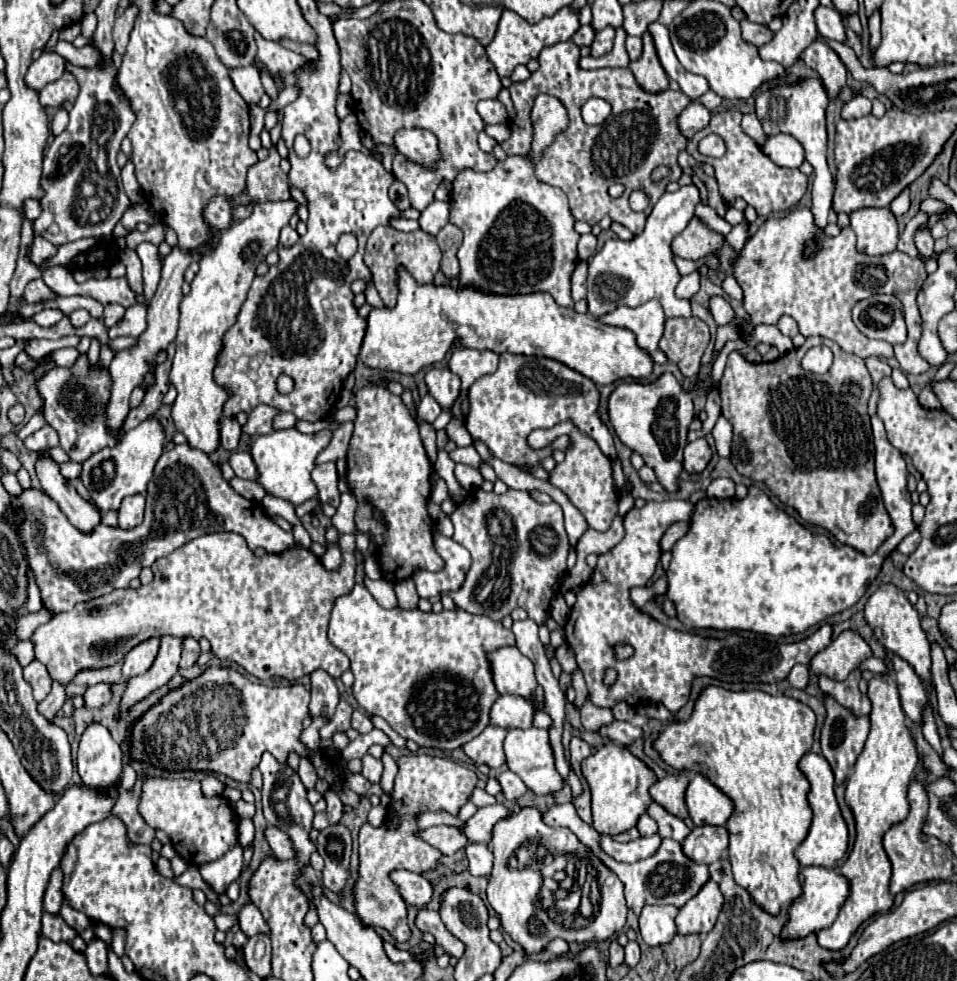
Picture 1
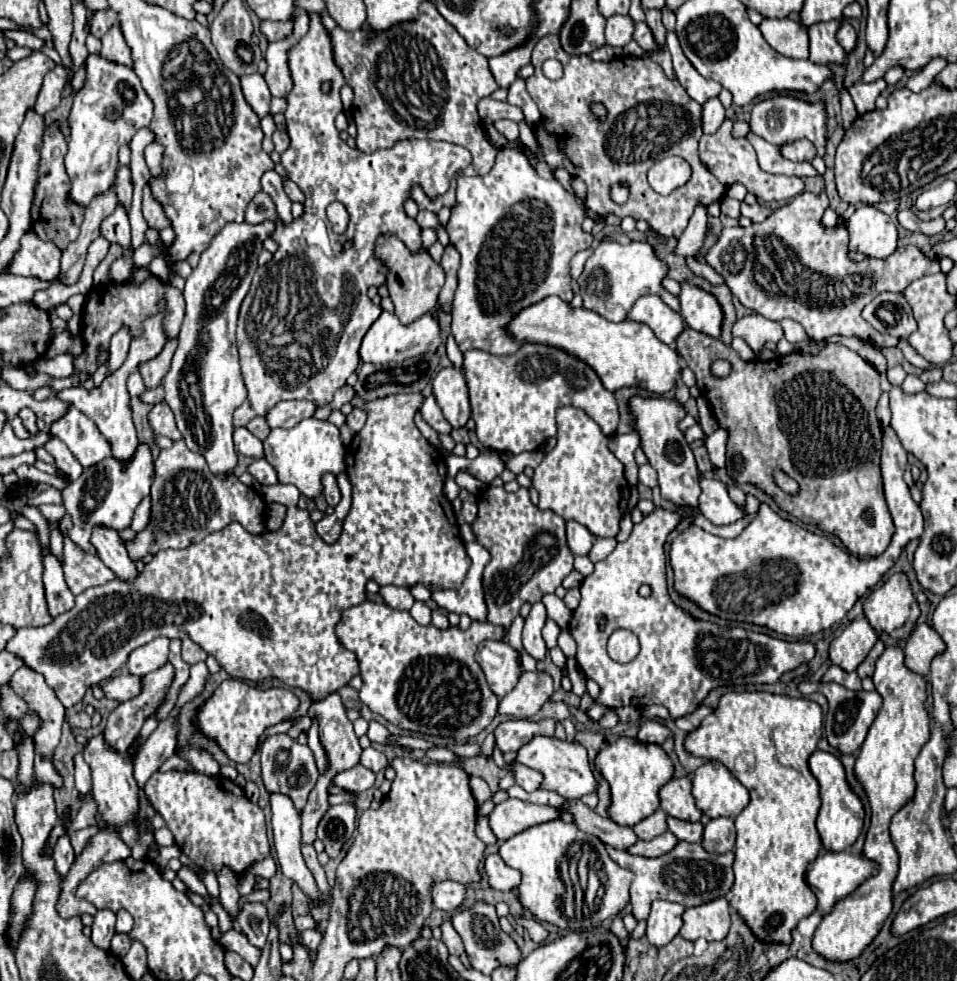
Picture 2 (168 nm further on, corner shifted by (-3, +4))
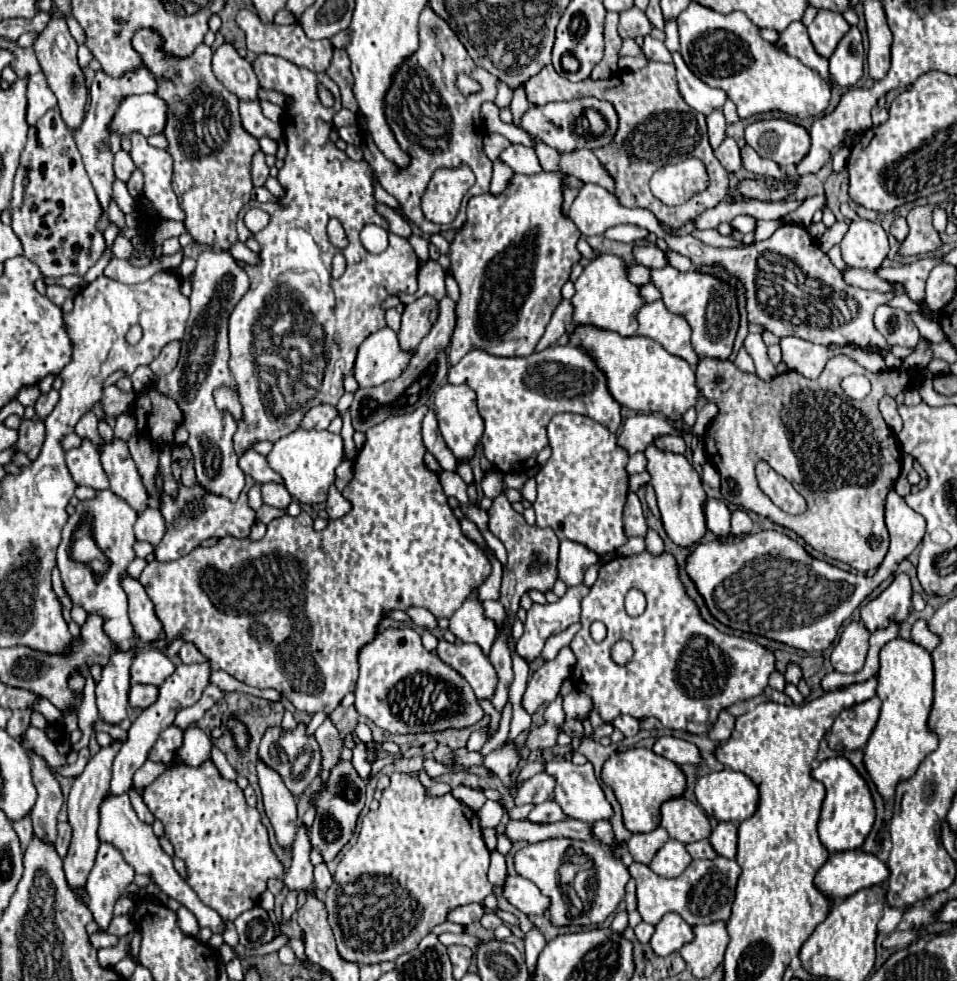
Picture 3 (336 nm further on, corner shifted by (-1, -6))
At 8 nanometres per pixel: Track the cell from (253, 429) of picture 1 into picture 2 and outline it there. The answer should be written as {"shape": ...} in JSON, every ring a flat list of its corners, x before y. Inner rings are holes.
{"shape":[[284,400,284,402,278,402,276,406,272,406,264,420,268,422,270,428,292,428,296,426,300,420,304,418,310,418,314,414,316,406,308,400]]}

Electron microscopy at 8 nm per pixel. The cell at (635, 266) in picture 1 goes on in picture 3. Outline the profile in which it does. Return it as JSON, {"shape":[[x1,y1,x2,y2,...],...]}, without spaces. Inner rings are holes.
{"shape":[[600,254,594,262,590,262,580,278,574,282,576,294,570,298,574,308,572,326,596,326,600,330,618,332,620,336,634,336,638,322,636,314,644,306,640,298,638,286,626,280,626,264,622,258,612,254]]}

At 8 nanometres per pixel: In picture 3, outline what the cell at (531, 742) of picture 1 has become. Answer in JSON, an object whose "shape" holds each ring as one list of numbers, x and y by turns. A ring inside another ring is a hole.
{"shape":[[564,758,550,760,550,762,546,762,546,772,556,778,554,800,560,804,566,818,598,822,598,820,610,820,614,816,614,810,612,810,610,802,606,800,606,796,602,792,602,786,598,784,598,780,594,776,594,768,592,768,590,762,584,764,584,766,576,766,572,762,564,760]]}

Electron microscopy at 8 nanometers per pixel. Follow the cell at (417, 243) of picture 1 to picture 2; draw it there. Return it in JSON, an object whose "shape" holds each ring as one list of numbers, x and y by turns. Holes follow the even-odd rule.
{"shape":[[388,234,380,236,376,240,374,254,380,262,386,266,386,288,390,292,390,298,396,308,396,316,402,324,410,324,412,320,420,318,424,312,434,310,438,294,444,286,444,270,442,266,428,254,426,248,420,248,418,252,412,252,398,236]]}

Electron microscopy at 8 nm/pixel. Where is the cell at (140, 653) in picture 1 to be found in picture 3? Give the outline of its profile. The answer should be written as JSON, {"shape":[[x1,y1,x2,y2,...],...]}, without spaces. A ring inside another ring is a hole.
{"shape":[[142,648,132,662,132,682,160,686,174,670,174,662,164,652,156,648]]}

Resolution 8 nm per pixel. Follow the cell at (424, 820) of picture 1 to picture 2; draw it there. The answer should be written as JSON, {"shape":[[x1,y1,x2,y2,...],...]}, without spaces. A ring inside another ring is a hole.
{"shape":[[484,816,476,818,476,836,484,842,484,844,494,844,496,836,492,834,492,830,488,828,488,820]]}

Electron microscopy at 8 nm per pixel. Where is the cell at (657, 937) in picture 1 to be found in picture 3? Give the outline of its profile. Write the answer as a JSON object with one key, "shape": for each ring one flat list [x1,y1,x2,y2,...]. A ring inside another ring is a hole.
{"shape":[[666,914,666,918,662,918,662,922,656,924,656,932,650,944,658,956,668,956,692,940,692,926,688,926,678,914]]}

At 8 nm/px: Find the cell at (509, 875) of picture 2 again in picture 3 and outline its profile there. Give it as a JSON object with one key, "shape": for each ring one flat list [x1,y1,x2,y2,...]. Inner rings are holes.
{"shape":[[508,876,504,884,504,896,522,910,526,916,544,916,550,908,550,898,544,896,536,884,522,876]]}

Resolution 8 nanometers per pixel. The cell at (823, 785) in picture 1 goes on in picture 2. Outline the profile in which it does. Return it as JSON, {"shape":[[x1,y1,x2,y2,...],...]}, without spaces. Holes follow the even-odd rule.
{"shape":[[816,750,812,752,810,760,810,770,814,774,814,778,820,784,820,798,822,798,822,808,816,820,816,828,822,840,822,848,828,852,842,852,846,848,850,848,856,838,862,832,862,824,864,824,864,808,860,798,848,788,846,784,846,776,844,776,844,766,840,764,840,760,828,752]]}

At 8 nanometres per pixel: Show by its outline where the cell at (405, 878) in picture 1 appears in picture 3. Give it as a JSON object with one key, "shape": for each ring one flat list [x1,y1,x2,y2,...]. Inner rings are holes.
{"shape":[[466,904,466,906,460,906,458,910,452,910,448,914,448,920,456,922,456,924,472,924,472,922,480,920,482,914,484,914,482,904]]}

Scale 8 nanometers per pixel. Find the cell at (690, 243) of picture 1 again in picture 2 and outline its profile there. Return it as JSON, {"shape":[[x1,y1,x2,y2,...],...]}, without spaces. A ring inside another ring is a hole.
{"shape":[[544,36,532,52,532,64,536,72,526,80,526,90,538,104,542,120,534,126,538,152,526,146,522,152,534,168,538,162,546,162,552,172,564,168,570,176,580,178,586,184,586,206,592,212,600,216,614,212,620,218,632,216,634,220,646,220,650,228,662,236,680,238,698,200,710,204,722,198,726,188,698,158,702,106,686,94,678,80,668,80,656,62,632,56,596,62,588,54,572,56,564,52,558,36],[548,58,556,58,564,66,560,80,548,80,540,72,542,62],[596,102,606,106,606,120,598,120,592,112,592,104],[672,154,682,156,690,164,692,176,682,188,676,188,672,196,660,196,648,186,646,172,654,162],[614,182,624,182,630,188,630,198,622,206,614,204,608,196]]}

